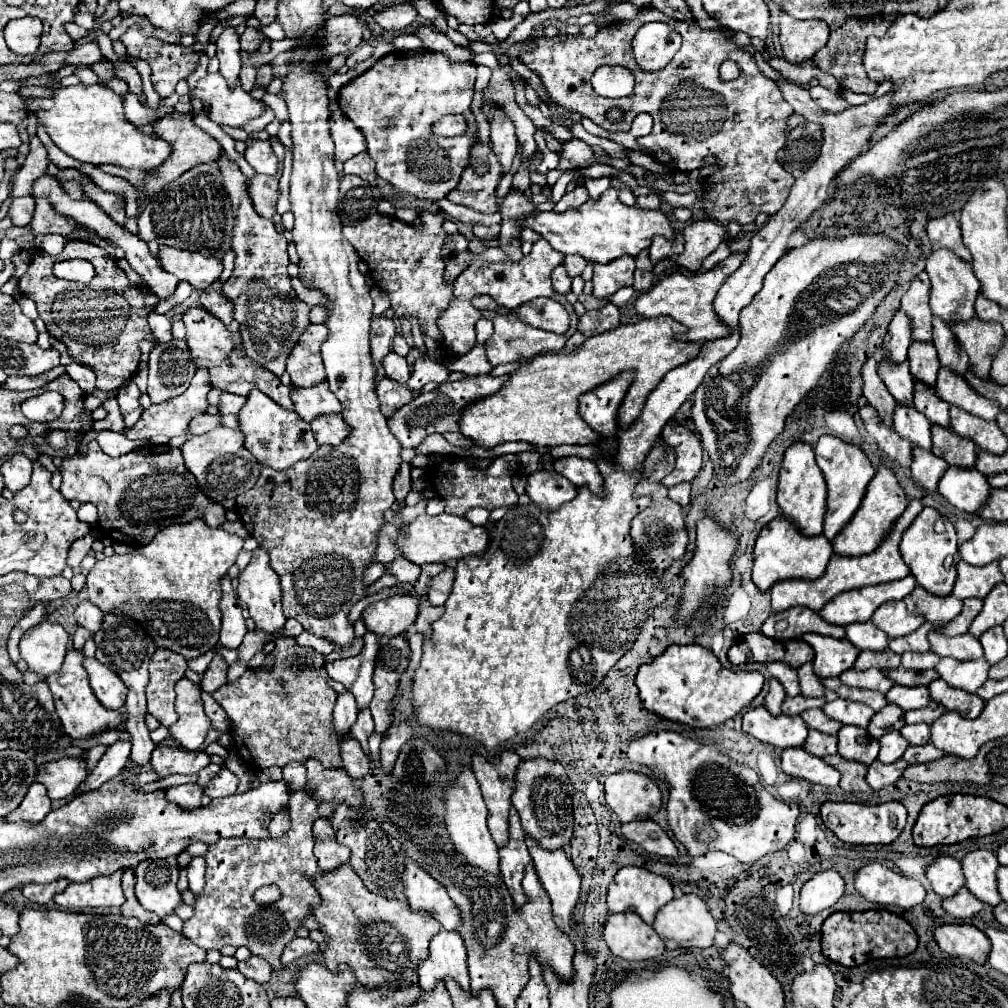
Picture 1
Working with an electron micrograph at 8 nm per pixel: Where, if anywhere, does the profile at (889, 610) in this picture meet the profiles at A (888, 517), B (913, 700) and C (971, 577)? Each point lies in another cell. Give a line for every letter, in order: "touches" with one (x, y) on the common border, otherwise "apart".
A: apart
B: apart
C: apart

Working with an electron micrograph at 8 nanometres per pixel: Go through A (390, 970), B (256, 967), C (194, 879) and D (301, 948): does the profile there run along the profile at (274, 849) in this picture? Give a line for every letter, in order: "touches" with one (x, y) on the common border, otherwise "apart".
A: touches (317, 892)
B: touches (264, 958)
C: touches (204, 876)
D: touches (283, 951)

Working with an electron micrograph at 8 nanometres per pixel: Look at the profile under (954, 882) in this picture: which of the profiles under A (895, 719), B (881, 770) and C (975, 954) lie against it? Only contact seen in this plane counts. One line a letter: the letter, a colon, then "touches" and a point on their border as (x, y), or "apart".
A: apart
B: apart
C: apart

